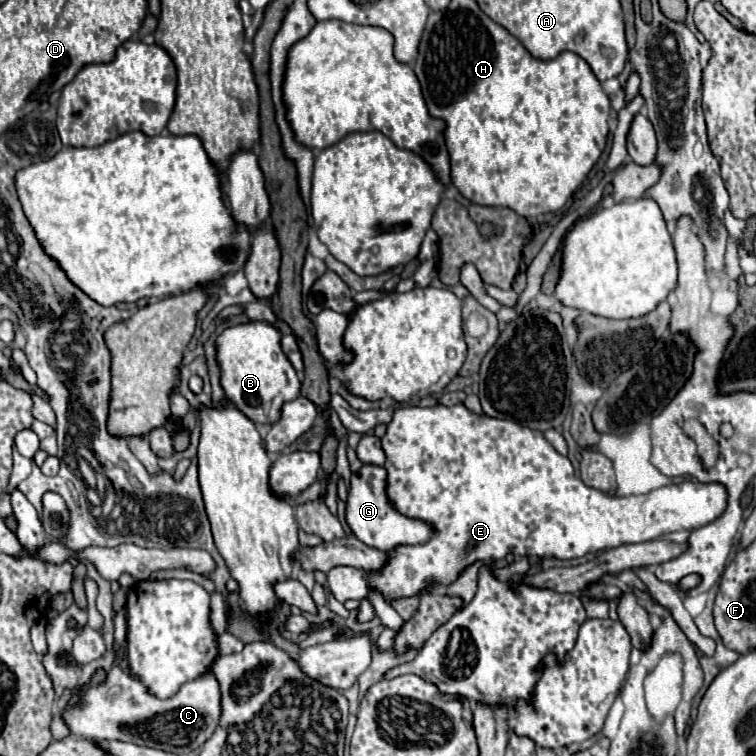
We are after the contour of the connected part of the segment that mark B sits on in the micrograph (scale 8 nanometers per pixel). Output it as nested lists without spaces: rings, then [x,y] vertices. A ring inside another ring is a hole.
[[[247,321],[247,323],[237,323],[227,327],[221,335],[215,339],[215,349],[217,349],[217,365],[219,365],[219,383],[227,395],[227,399],[245,415],[249,417],[255,425],[273,425],[281,419],[281,407],[287,401],[293,401],[299,391],[301,391],[301,379],[297,377],[297,371],[289,363],[287,355],[281,351],[281,331],[267,323],[267,321]]]

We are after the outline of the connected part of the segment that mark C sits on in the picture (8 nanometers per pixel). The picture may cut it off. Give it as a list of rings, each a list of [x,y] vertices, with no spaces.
[[[113,665],[113,669],[107,673],[105,683],[87,689],[77,705],[63,711],[63,721],[71,735],[81,735],[97,741],[129,741],[135,745],[147,745],[181,755],[201,749],[203,743],[211,737],[221,715],[219,701],[219,683],[213,675],[201,675],[195,681],[185,683],[177,695],[169,699],[157,699],[145,691],[141,681],[133,681],[127,673]]]

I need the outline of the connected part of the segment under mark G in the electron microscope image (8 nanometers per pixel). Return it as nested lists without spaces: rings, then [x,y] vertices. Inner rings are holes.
[[[363,465],[357,473],[351,475],[351,489],[347,497],[347,515],[345,515],[351,531],[367,547],[373,547],[379,551],[391,551],[399,545],[427,543],[435,535],[435,529],[427,521],[401,515],[389,503],[385,495],[385,475],[387,471],[379,465]]]

